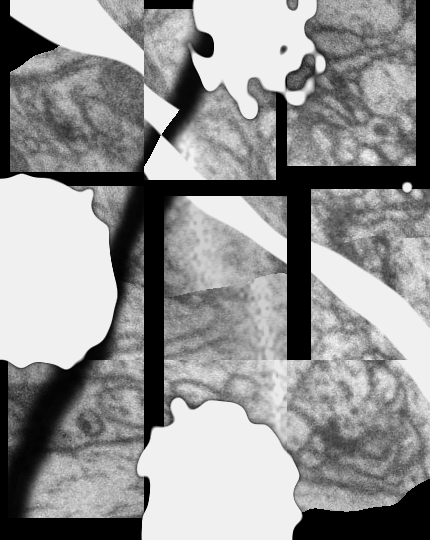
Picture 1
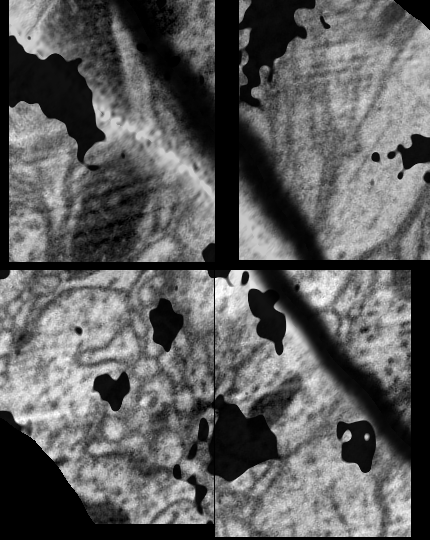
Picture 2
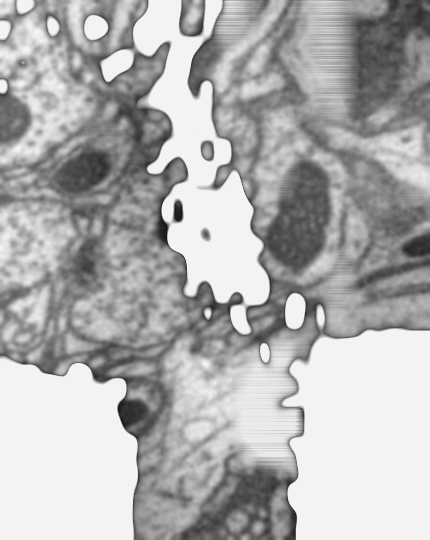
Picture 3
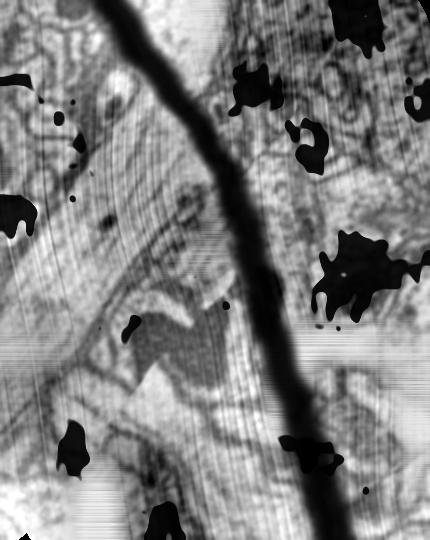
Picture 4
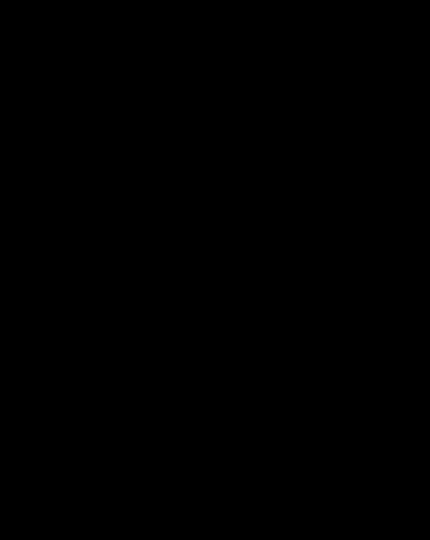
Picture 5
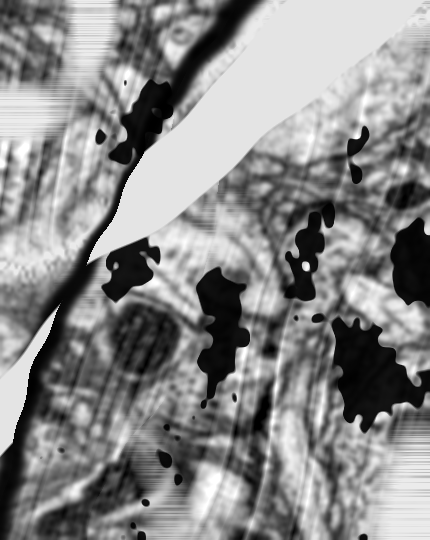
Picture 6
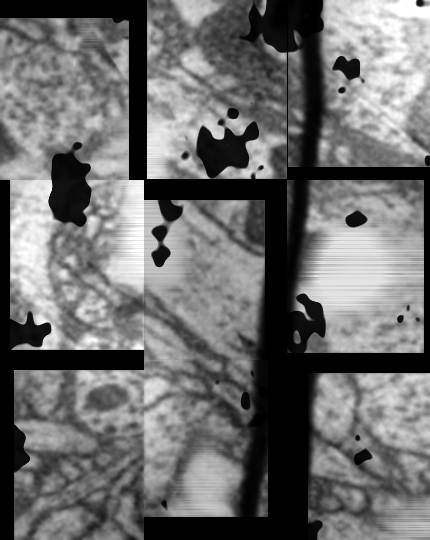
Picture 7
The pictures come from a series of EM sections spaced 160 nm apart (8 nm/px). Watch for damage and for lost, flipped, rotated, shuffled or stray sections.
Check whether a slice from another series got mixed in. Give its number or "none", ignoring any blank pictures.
1

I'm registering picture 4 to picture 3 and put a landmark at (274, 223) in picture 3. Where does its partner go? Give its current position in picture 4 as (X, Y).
(226, 326)

